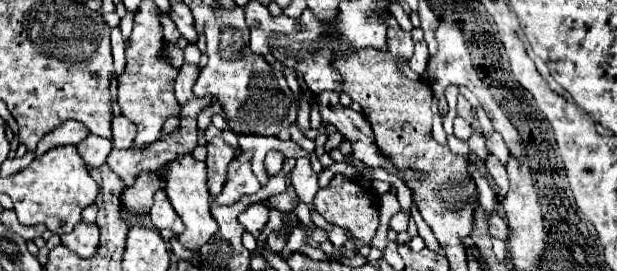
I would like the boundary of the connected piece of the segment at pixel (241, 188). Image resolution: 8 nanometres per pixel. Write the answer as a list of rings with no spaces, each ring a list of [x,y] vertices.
[[[241,151],[239,157],[229,165],[229,179],[221,195],[215,197],[215,203],[233,205],[237,203],[237,199],[241,199],[241,195],[255,193],[261,187],[259,179],[251,171],[251,157],[253,157],[251,151]]]

